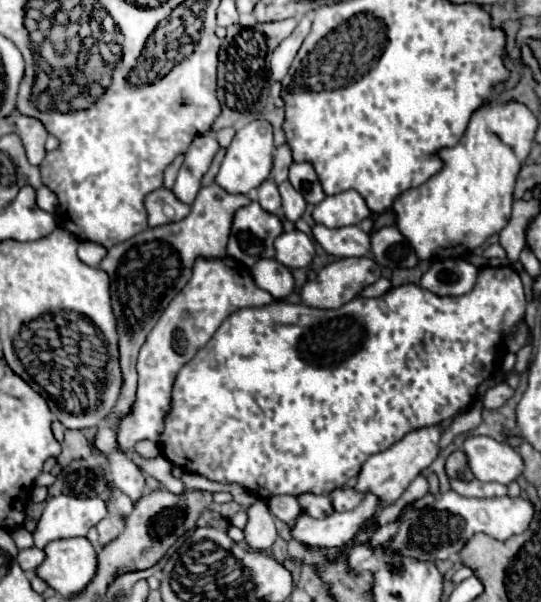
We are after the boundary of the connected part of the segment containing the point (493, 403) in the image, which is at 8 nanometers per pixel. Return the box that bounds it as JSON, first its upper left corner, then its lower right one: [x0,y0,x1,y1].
[484,383,514,409]

